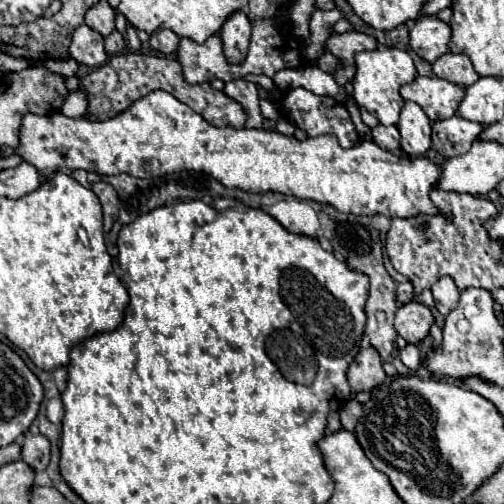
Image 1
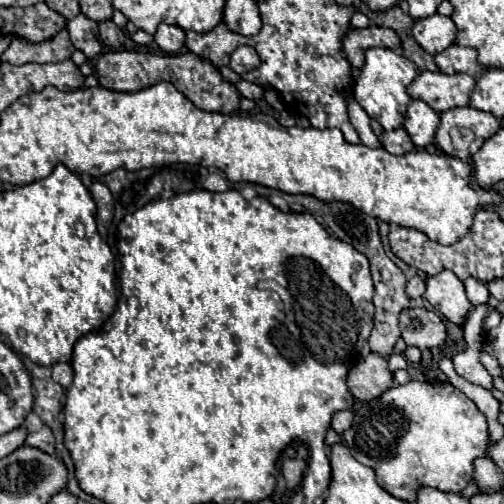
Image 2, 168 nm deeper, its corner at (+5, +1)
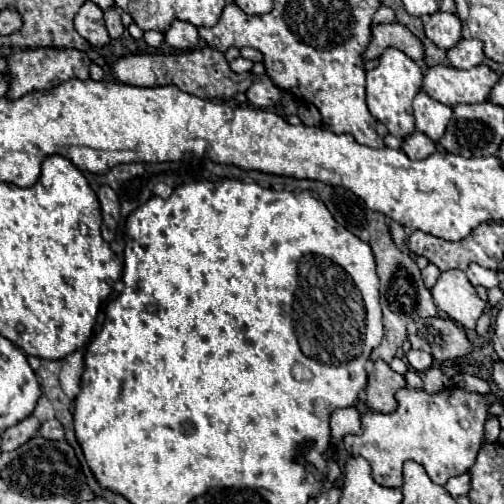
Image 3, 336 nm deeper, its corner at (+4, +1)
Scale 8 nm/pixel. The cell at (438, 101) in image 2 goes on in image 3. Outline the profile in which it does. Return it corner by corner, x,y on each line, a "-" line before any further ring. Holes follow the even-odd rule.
435,65
425,71
421,91
425,91
435,101
453,107
457,103
487,101
489,91
497,81
499,75
485,65
477,65
467,71

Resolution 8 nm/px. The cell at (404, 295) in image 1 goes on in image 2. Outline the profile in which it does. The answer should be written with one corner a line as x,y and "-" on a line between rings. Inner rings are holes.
414,275
414,277
408,281
408,285
406,285
406,293
408,293
408,297
412,297
412,299
420,299
420,297
424,295
424,291
426,291
426,281
424,281
420,275

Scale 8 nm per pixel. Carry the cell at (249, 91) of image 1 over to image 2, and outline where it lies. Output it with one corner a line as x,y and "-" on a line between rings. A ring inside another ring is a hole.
238,81
236,87
238,87
240,95
244,95
244,97
248,97
252,101
260,101
262,95
264,95
264,89
260,85
256,85
256,83
250,83
250,81

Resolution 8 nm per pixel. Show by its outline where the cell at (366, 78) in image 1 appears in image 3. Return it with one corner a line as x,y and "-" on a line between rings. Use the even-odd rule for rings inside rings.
385,49
385,53
379,57
379,65
367,71
367,107
371,115
389,129
391,135
405,139
409,133
415,131
411,103
413,97
419,93
421,83
423,83
421,67
399,49

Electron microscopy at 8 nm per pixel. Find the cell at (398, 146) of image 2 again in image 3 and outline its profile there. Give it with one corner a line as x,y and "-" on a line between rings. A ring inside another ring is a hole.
415,131
415,133
411,133
409,137
403,139
401,151
409,159
421,159
421,157
429,157
429,153
435,153
437,145
433,141
429,141
429,137
425,137
423,133

